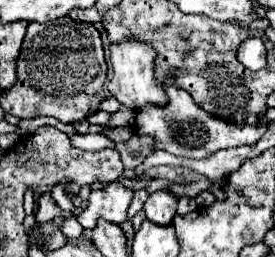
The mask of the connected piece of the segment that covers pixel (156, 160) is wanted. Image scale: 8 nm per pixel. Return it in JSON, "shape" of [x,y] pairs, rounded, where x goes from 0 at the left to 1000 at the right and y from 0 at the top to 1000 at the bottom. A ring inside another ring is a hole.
{"shape":[[[567,584],[538,607],[524,630],[491,658],[451,661],[447,685],[484,693],[524,673],[556,646],[611,642],[647,650],[647,607],[625,603],[593,584]]]}

